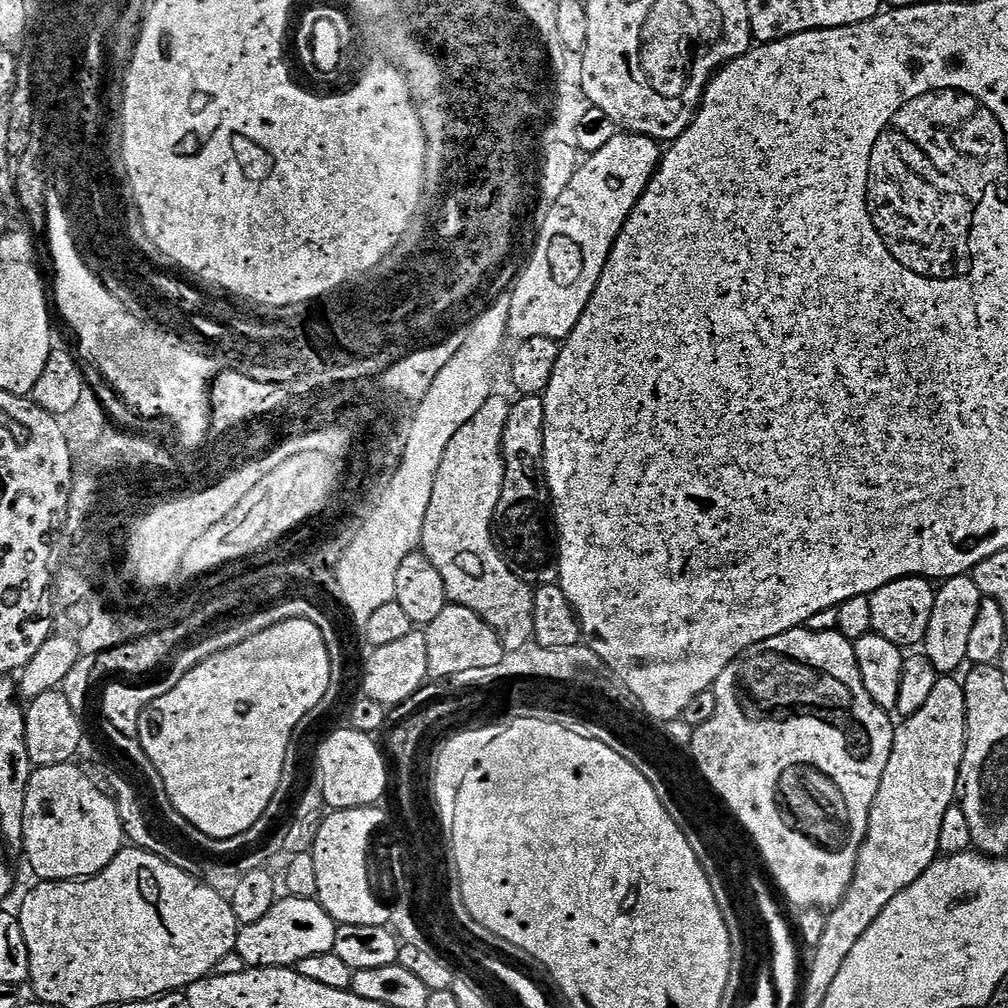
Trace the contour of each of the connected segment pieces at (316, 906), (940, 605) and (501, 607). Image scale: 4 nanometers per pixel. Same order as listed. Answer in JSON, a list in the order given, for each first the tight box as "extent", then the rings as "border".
[{"extent":[235,895,337,968],"border":[[[285,895],[277,899],[274,907],[263,918],[258,918],[258,922],[241,927],[236,936],[235,955],[241,956],[249,968],[291,968],[302,962],[302,958],[331,952],[337,927],[319,900]]]},{"extent":[923,575,982,674],"border":[[[971,575],[951,576],[936,588],[934,614],[930,614],[930,626],[924,635],[923,655],[936,667],[937,673],[956,674],[968,660],[970,632],[978,618],[982,597]]]},{"extent":[419,394,535,653],"border":[[[494,394],[490,399],[483,404],[482,408],[478,410],[474,418],[470,422],[466,422],[458,430],[457,434],[450,440],[448,447],[448,455],[442,462],[442,466],[438,466],[438,474],[434,478],[434,494],[430,494],[430,506],[426,509],[426,522],[422,526],[422,538],[419,547],[422,549],[426,558],[430,558],[430,562],[434,562],[434,567],[437,568],[438,574],[442,574],[442,582],[446,582],[446,594],[451,603],[458,606],[466,606],[466,610],[474,610],[474,614],[478,614],[478,618],[482,618],[492,627],[498,634],[498,638],[502,642],[505,653],[513,652],[514,650],[522,650],[522,646],[533,643],[533,632],[535,630],[535,602],[533,600],[533,589],[527,584],[525,580],[516,572],[515,568],[506,566],[506,562],[502,558],[502,554],[496,548],[496,541],[492,535],[492,519],[496,513],[498,506],[498,498],[502,494],[502,482],[504,481],[504,467],[503,456],[503,438],[505,434],[506,422],[509,421],[509,410],[511,403],[507,401],[500,394]]]}]

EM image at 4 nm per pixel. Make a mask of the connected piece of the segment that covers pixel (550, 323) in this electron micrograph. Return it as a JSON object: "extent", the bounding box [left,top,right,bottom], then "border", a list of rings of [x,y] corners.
{"extent":[508,134,661,342],"border":[[[612,134],[606,146],[589,155],[585,164],[583,161],[568,176],[570,186],[566,186],[566,190],[562,190],[562,194],[551,201],[549,208],[552,209],[539,221],[536,243],[532,246],[526,266],[521,268],[516,283],[510,289],[508,334],[513,341],[521,342],[541,336],[563,342],[574,330],[574,326],[578,326],[578,318],[582,318],[598,286],[598,278],[602,278],[602,270],[610,258],[614,242],[624,229],[628,215],[647,190],[652,175],[660,167],[661,159],[661,145],[649,136]]]}

